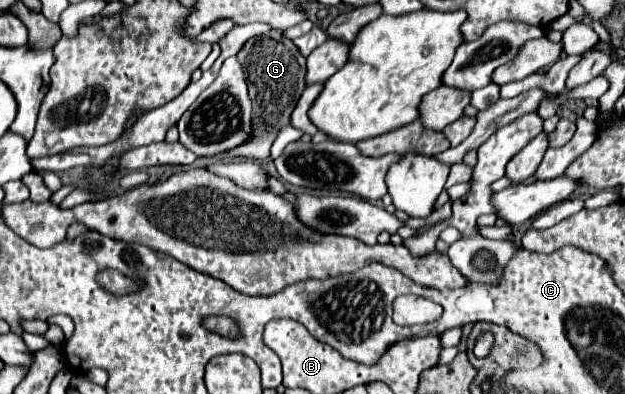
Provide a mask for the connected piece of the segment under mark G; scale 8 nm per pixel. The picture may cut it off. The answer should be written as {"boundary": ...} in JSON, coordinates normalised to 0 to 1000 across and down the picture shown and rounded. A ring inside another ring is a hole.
{"boundary":[[[434,79],[434,84],[424,84],[418,94],[402,94],[389,124],[379,135],[379,150],[395,190],[395,216],[398,216],[398,246],[405,256],[405,338],[402,348],[386,363],[382,373],[376,378],[366,378],[366,383],[357,383],[357,388],[347,388],[347,393],[338,393],[338,404],[366,404],[366,398],[398,398],[398,404],[411,404],[411,409],[424,409],[430,404],[430,378],[440,358],[440,348],[446,343],[450,327],[456,327],[466,307],[466,282],[472,277],[485,226],[488,226],[488,145],[482,140],[482,129],[475,129],[472,109],[466,99],[459,99],[450,79]]]}

